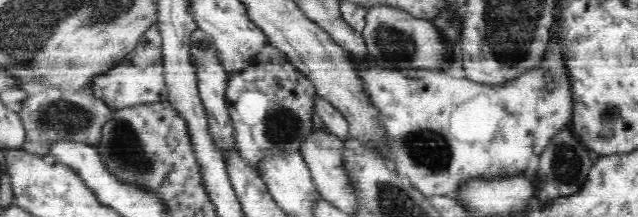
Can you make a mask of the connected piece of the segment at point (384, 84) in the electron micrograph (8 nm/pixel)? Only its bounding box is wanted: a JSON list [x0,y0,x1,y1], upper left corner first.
[361,34,572,198]

